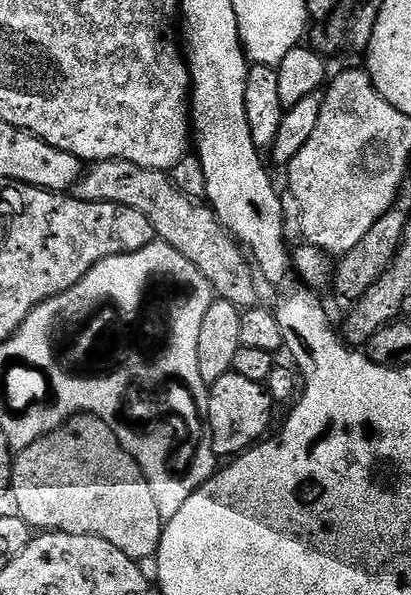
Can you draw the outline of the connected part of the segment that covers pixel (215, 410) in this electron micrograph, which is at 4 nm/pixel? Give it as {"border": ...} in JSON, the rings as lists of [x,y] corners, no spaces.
{"border":[[[230,371],[224,377],[220,377],[220,381],[209,384],[209,388],[206,425],[212,437],[215,455],[237,457],[243,451],[249,451],[271,430],[269,427],[274,419],[276,404],[263,384],[248,381],[235,371]]]}

